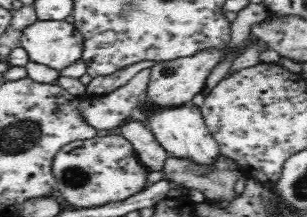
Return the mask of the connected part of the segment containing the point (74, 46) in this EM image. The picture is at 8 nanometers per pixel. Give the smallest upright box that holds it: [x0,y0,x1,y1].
[20,20,82,71]

